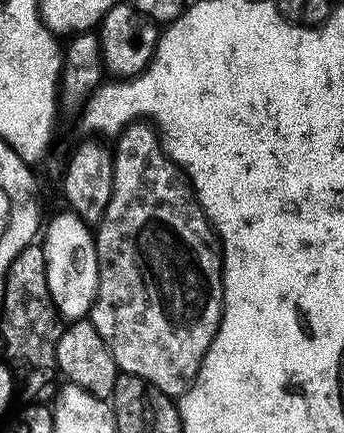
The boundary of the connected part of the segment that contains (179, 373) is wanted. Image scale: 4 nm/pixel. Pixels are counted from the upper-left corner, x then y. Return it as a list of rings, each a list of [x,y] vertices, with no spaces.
[[[134,123],[121,130],[116,138],[115,156],[113,159],[113,190],[111,199],[105,208],[105,214],[95,229],[95,244],[97,246],[97,297],[93,300],[93,308],[89,310],[88,320],[93,322],[95,331],[103,335],[103,343],[111,351],[118,370],[130,377],[138,377],[163,391],[170,399],[180,399],[188,391],[197,377],[199,367],[215,339],[217,329],[221,325],[221,311],[224,309],[223,287],[221,286],[221,254],[219,242],[213,226],[201,210],[201,204],[193,193],[193,186],[183,176],[180,169],[170,161],[161,147],[161,139],[156,128],[148,129],[145,123]]]

